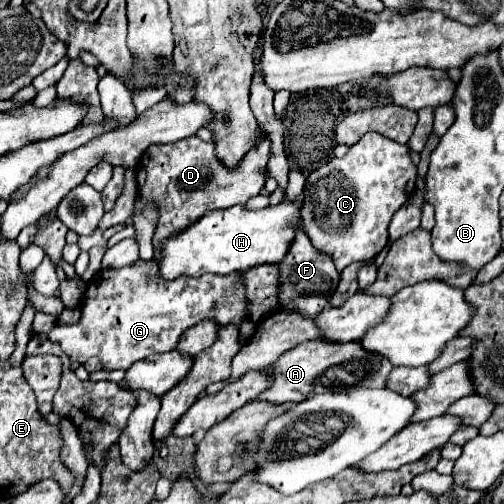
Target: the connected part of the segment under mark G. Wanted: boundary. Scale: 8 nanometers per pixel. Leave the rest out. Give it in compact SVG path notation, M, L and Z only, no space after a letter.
M137 261L121 269L97 271L87 285L85 297L87 301L81 311L79 323L73 327L55 325L55 329L49 333L49 339L57 341L73 361L85 363L89 357L99 357L103 363L103 369L129 369L129 365L133 365L139 359L175 349L181 333L203 319L213 319L213 321L219 321L221 325L231 323L235 327L241 327L241 323L249 319L249 301L245 297L243 273L231 273L231 275L207 273L199 279L181 275L177 279L167 281L157 275L157 265L153 261L149 263Z

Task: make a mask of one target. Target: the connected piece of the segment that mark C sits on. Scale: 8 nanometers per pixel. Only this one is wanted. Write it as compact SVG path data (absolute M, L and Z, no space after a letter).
M379 133L365 135L345 157L331 159L307 177L303 193L305 233L321 253L329 253L337 271L353 261L375 257L389 241L389 221L407 203L407 189L415 189L417 167L409 159L409 147L389 141Z

